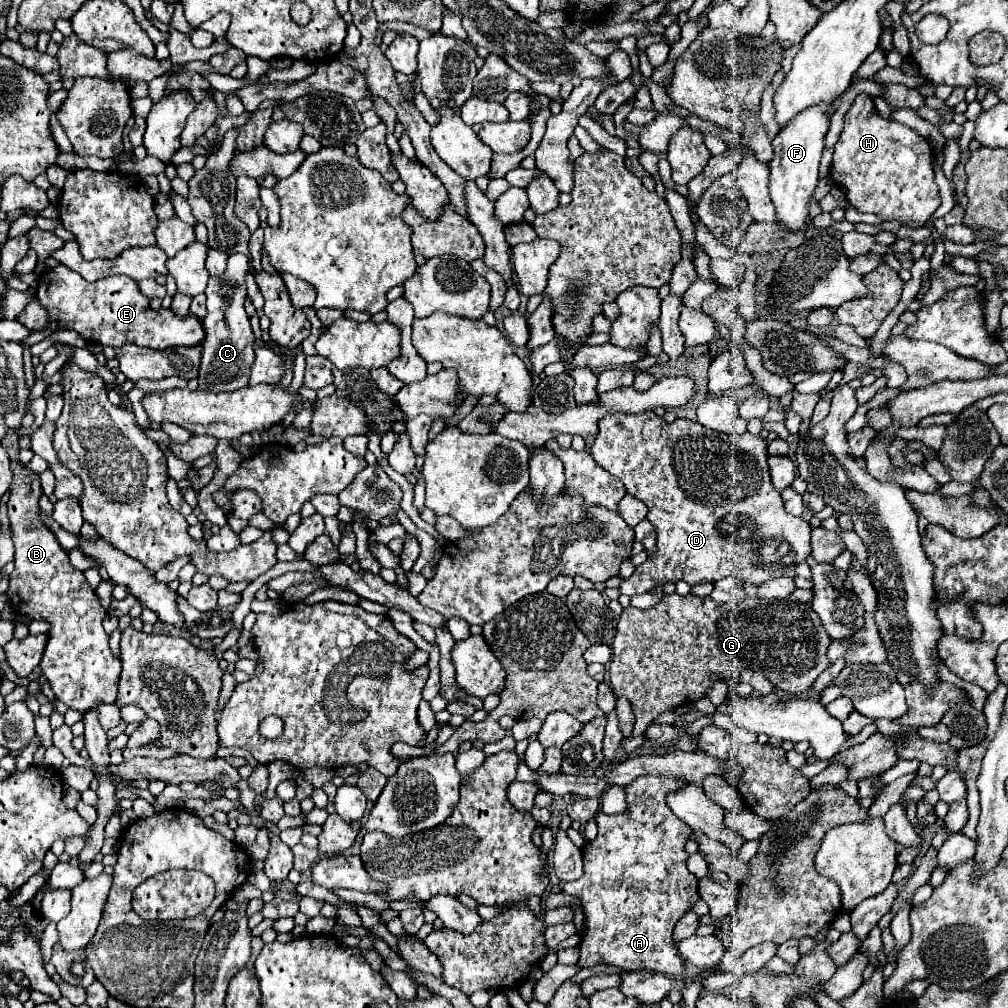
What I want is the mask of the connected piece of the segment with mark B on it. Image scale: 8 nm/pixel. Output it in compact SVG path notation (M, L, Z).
M17 466L11 498L7 502L11 538L15 542L15 570L9 576L7 596L17 616L51 624L39 666L51 682L57 700L65 702L71 710L87 712L97 700L115 702L121 660L109 652L109 636L101 624L107 610L101 606L99 596L89 586L83 572L69 562L67 552L61 548L53 532L39 520L39 496L39 476Z

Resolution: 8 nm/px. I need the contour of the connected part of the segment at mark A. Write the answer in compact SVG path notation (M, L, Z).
M641 776L624 787L629 808L623 814L607 816L599 812L595 816L599 834L583 848L585 872L579 880L567 882L563 888L563 892L573 894L581 900L585 914L585 934L579 944L579 968L605 964L621 968L621 972L651 970L667 974L671 978L683 976L685 966L673 944L673 928L677 920L687 910L691 910L693 902L699 900L699 894L697 878L685 866L689 858L685 852L685 842L691 836L691 828L685 822L679 822L679 818L675 818L675 814L667 810L667 804L663 804L663 796L675 790L675 786L683 786L683 780L664 776Z

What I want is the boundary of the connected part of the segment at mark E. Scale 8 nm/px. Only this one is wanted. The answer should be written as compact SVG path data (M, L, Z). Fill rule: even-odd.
M57 266L53 270L49 270L47 274L43 274L39 278L37 284L37 300L39 304L47 310L49 314L49 322L57 322L57 326L61 330L75 330L79 336L83 336L87 342L97 342L103 346L113 346L119 348L123 346L127 340L137 340L137 346L147 346L147 348L155 348L155 350L165 350L171 346L195 346L203 342L203 324L187 314L187 316L175 316L169 308L161 308L161 310L151 310L149 308L149 300L141 294L137 282L131 282L131 278L127 276L107 276L103 280L97 282L85 282L79 274L75 274L73 270L69 270L67 266Z

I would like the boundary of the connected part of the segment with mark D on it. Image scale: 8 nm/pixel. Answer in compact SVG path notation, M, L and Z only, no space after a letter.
M611 412L599 420L599 432L591 446L591 454L599 466L621 478L631 496L639 498L649 508L647 520L657 530L655 558L647 558L635 568L633 576L619 586L621 594L643 594L657 584L677 580L685 580L693 586L699 582L717 582L725 576L737 576L751 584L763 584L779 576L793 578L795 566L805 562L811 554L811 526L803 518L783 510L781 494L773 488L769 478L767 440L761 436L749 432L741 436L721 434L685 418L677 418L669 424L655 412Z

